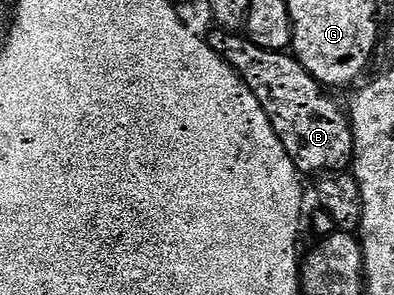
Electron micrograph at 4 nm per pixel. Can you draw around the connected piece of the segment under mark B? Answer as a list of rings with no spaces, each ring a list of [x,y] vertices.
[[[214,27],[211,30],[208,44],[212,47],[212,51],[216,51],[216,55],[225,59],[237,71],[238,78],[249,87],[252,95],[256,95],[256,99],[260,103],[260,107],[264,107],[280,143],[284,143],[284,151],[288,151],[288,159],[292,159],[299,174],[322,173],[327,169],[330,172],[327,174],[334,175],[339,171],[349,170],[354,159],[354,132],[350,129],[350,119],[344,112],[343,106],[341,109],[326,94],[329,92],[324,88],[322,82],[316,80],[298,62],[298,58],[289,52],[277,53],[271,49],[262,49],[256,43],[252,43],[249,37],[228,29]]]

